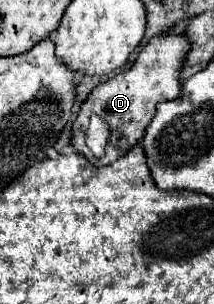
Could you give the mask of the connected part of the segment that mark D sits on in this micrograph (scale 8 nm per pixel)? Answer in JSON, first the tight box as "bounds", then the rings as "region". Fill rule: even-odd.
{"bounds":[71,33,189,167],"region":[[[183,33],[157,35],[139,51],[131,69],[127,69],[127,71],[111,77],[109,81],[97,85],[89,93],[89,97],[83,101],[83,105],[77,113],[77,119],[73,121],[73,127],[71,127],[73,149],[77,153],[85,155],[87,161],[91,161],[93,165],[101,167],[101,165],[109,165],[109,163],[117,161],[131,147],[135,147],[143,139],[147,123],[151,121],[151,117],[155,117],[155,105],[159,101],[171,101],[179,95],[179,91],[181,91],[179,71],[183,67],[183,57],[187,51],[189,51],[189,41]],[[91,115],[105,119],[109,125],[109,139],[105,145],[105,155],[101,159],[93,157],[93,153],[85,145],[85,129],[89,125]]]}

